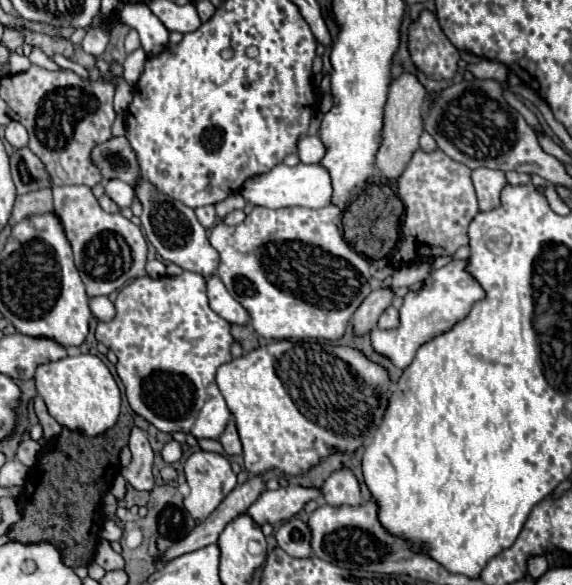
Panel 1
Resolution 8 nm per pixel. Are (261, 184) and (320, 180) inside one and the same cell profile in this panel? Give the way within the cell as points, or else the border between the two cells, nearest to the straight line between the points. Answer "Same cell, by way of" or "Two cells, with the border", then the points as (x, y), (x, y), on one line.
Same cell, by way of (314, 181)

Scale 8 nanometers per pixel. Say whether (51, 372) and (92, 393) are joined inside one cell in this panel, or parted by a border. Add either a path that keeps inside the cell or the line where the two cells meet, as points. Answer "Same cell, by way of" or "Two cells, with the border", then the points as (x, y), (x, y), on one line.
Same cell, by way of (72, 376), (79, 386)

